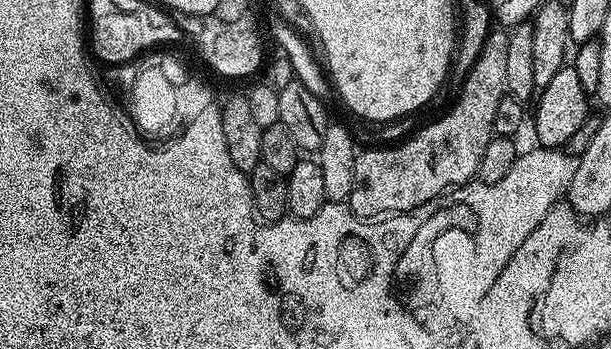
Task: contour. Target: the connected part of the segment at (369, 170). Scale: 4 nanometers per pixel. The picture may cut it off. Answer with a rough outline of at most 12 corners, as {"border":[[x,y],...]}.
{"border":[[490,31],[439,120],[359,151],[348,207],[382,218],[477,177],[508,95]]}

